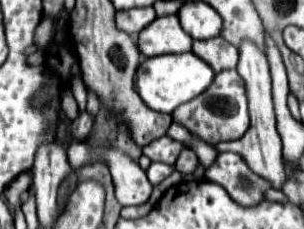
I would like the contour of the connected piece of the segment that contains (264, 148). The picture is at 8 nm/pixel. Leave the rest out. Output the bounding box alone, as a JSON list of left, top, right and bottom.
[213,41,285,189]

